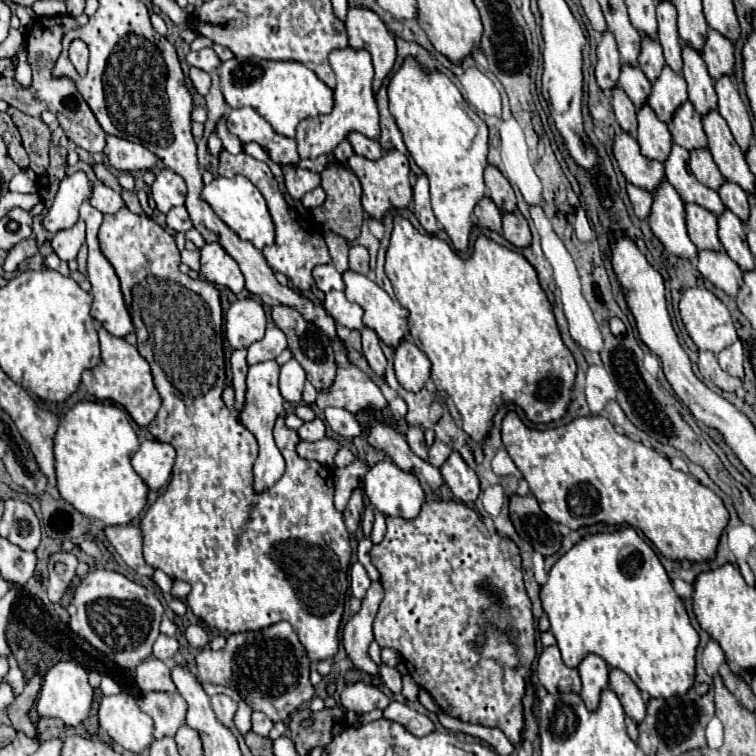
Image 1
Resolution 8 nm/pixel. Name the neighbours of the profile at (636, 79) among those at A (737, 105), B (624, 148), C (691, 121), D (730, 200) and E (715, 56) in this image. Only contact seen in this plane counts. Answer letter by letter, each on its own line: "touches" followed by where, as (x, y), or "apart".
A: apart
B: apart
C: apart
D: apart
E: apart

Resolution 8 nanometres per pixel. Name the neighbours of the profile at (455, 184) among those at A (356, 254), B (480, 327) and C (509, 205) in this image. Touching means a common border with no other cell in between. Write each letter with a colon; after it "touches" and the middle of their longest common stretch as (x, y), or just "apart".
A: apart
B: touches (455, 250)
C: touches (484, 180)

